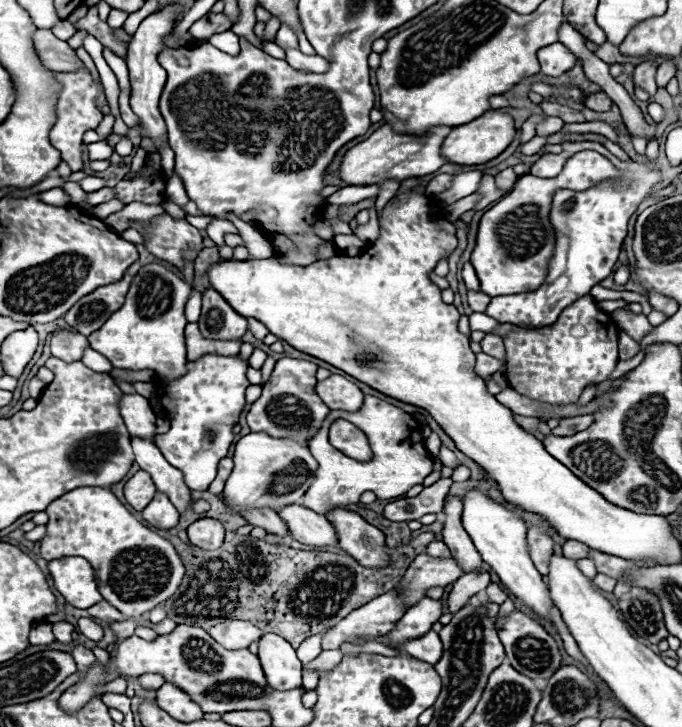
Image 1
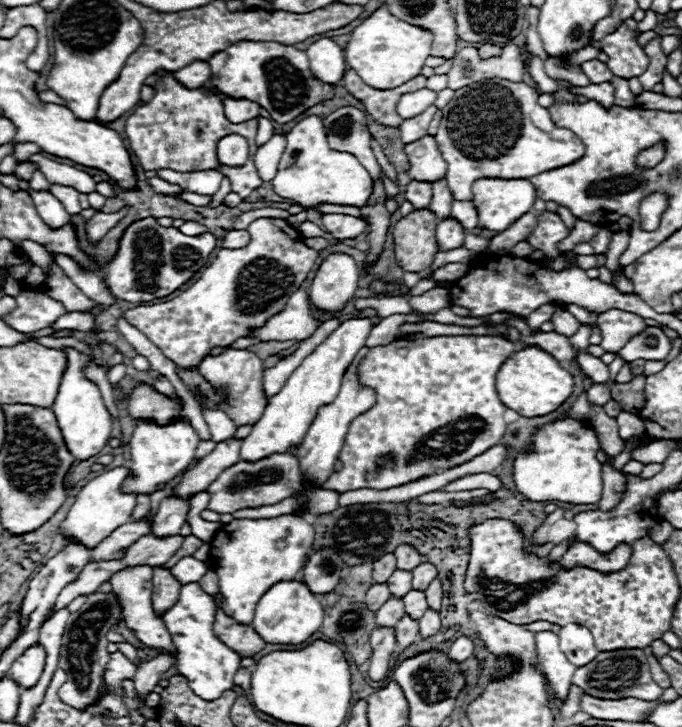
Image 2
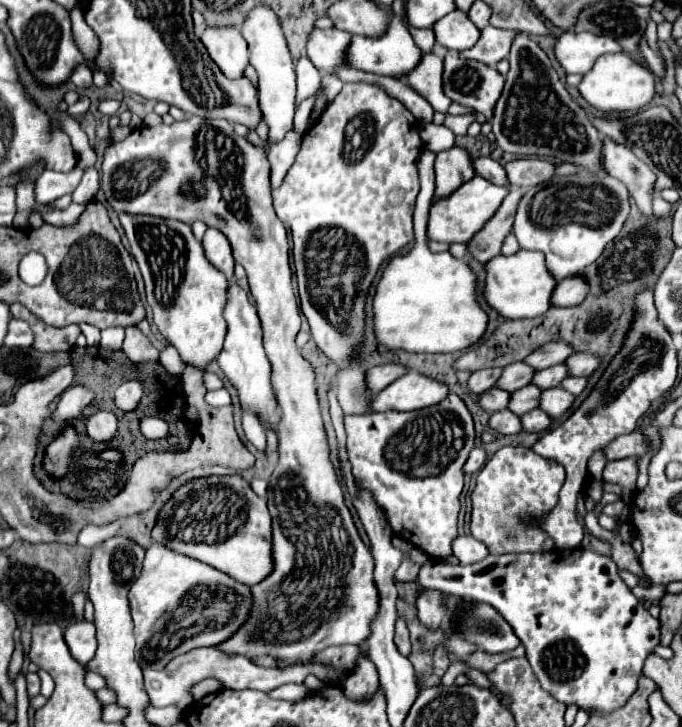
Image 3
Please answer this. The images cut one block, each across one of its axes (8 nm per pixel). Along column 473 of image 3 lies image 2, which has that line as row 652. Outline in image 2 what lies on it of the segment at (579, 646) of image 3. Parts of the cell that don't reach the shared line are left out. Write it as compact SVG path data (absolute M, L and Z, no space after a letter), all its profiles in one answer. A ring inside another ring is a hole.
M568 624L558 632L558 638L560 638L562 652L576 666L584 666L584 664L592 662L592 658L596 658L596 654L598 654L594 638L592 638L590 630L584 626Z

